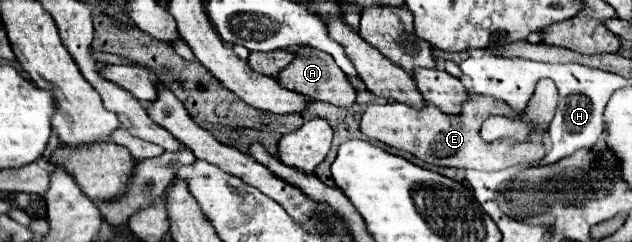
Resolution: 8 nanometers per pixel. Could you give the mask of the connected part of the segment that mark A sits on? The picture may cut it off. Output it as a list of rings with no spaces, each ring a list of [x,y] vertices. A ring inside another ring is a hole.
[[[301,47],[295,53],[297,53],[297,57],[293,59],[293,63],[289,63],[287,69],[283,69],[279,79],[277,79],[285,89],[291,89],[291,91],[297,91],[297,93],[301,93],[301,95],[305,95],[309,99],[325,101],[325,103],[345,107],[345,109],[349,109],[355,103],[357,91],[349,83],[347,75],[335,65],[331,55],[327,55],[327,53],[319,51],[319,49],[309,49],[309,47]]]

